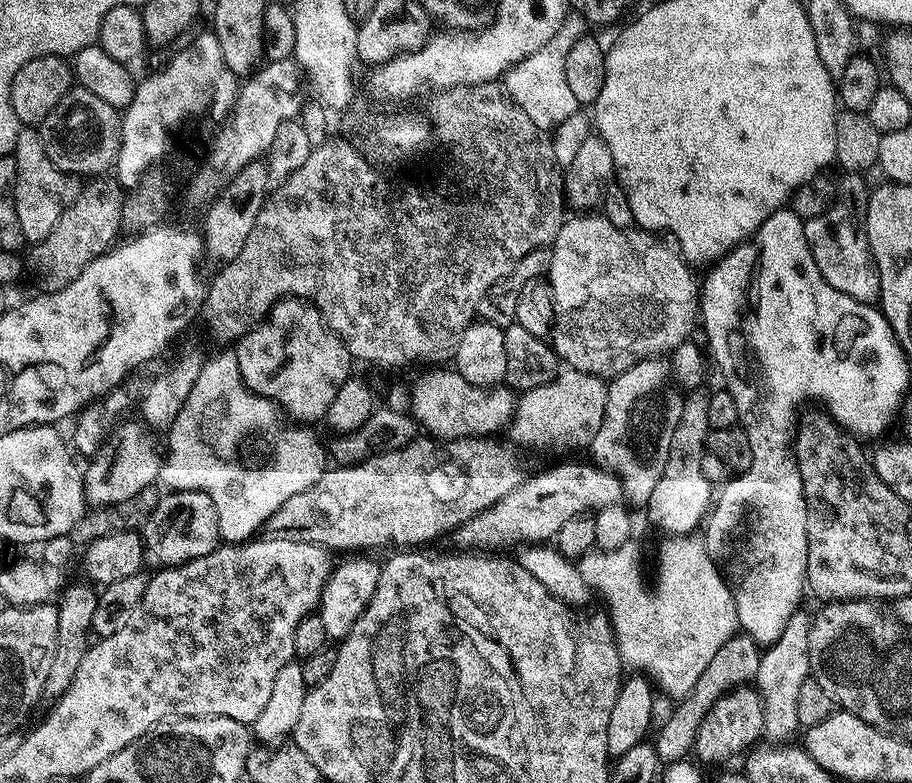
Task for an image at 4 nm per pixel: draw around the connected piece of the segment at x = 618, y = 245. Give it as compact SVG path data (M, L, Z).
M576 214L576 217L565 219L562 230L558 230L556 240L550 245L552 261L546 273L548 285L552 287L552 301L554 302L554 318L552 319L552 331L550 343L556 349L556 355L569 369L585 372L591 376L611 378L630 370L643 360L663 357L665 354L675 352L679 344L685 343L692 332L692 327L698 324L698 280L692 277L693 269L689 261L680 255L675 247L667 248L659 235L639 227L619 228L605 218L603 214Z

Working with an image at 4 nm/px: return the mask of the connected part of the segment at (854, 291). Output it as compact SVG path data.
M844 172L841 177L835 181L836 195L828 211L818 218L804 221L806 242L810 246L810 254L814 254L814 262L818 262L822 278L826 278L834 290L842 290L842 294L850 294L850 298L863 304L875 305L880 299L880 280L876 277L864 225L870 184L858 172Z

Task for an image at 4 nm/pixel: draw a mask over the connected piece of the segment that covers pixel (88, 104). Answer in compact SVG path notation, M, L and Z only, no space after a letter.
M73 86L62 102L46 114L38 131L50 162L54 162L58 170L71 172L77 178L96 178L107 173L104 171L111 169L118 158L121 119L121 113L114 106L90 94L90 90Z

